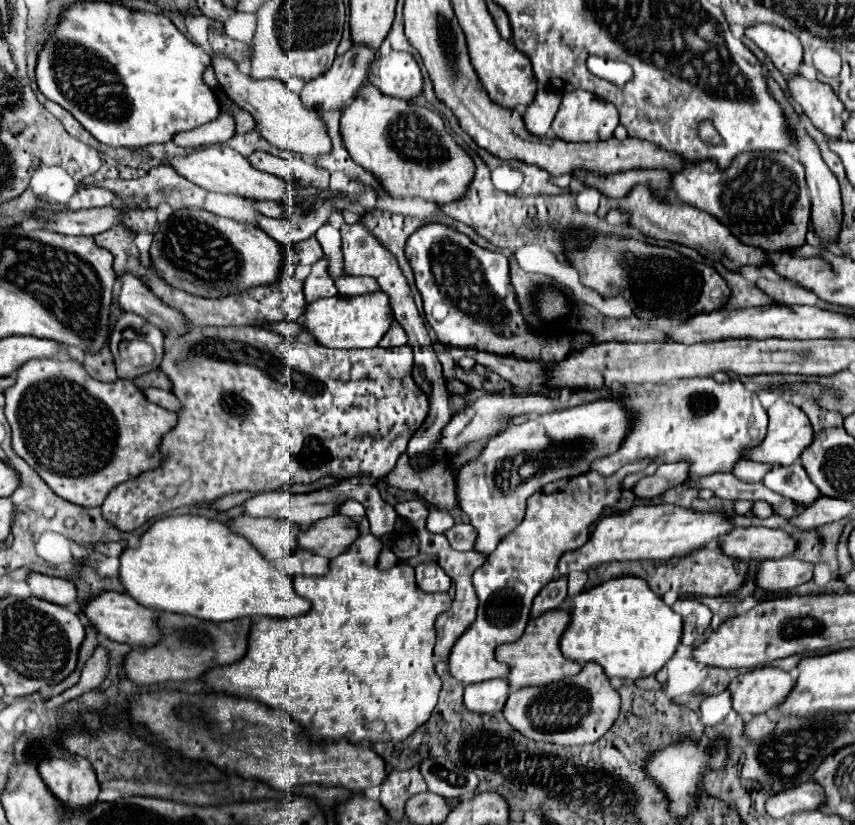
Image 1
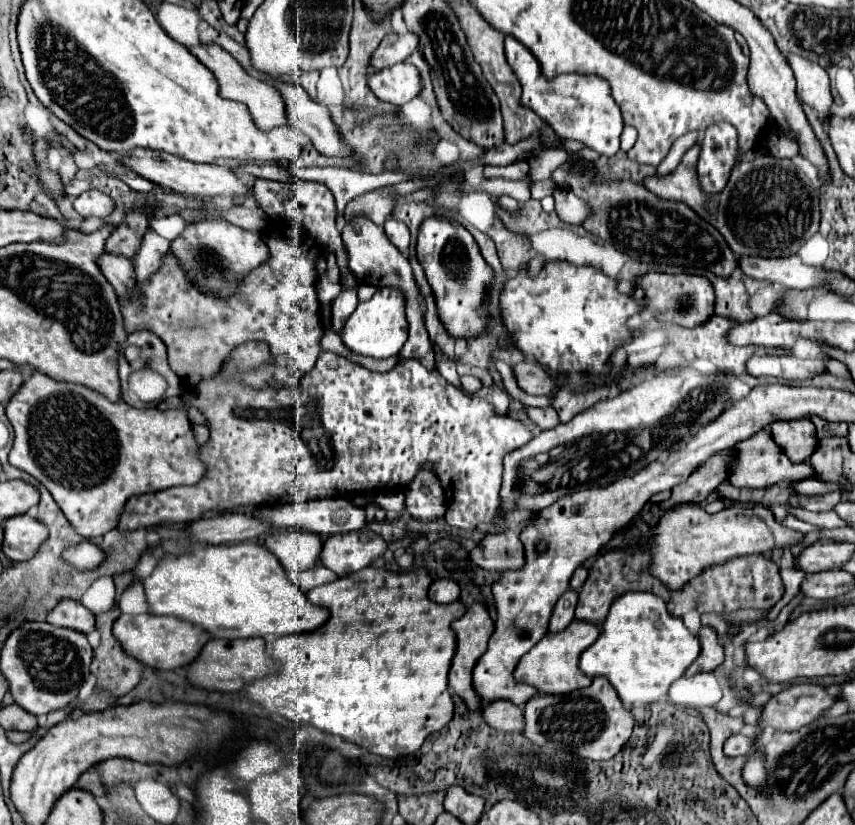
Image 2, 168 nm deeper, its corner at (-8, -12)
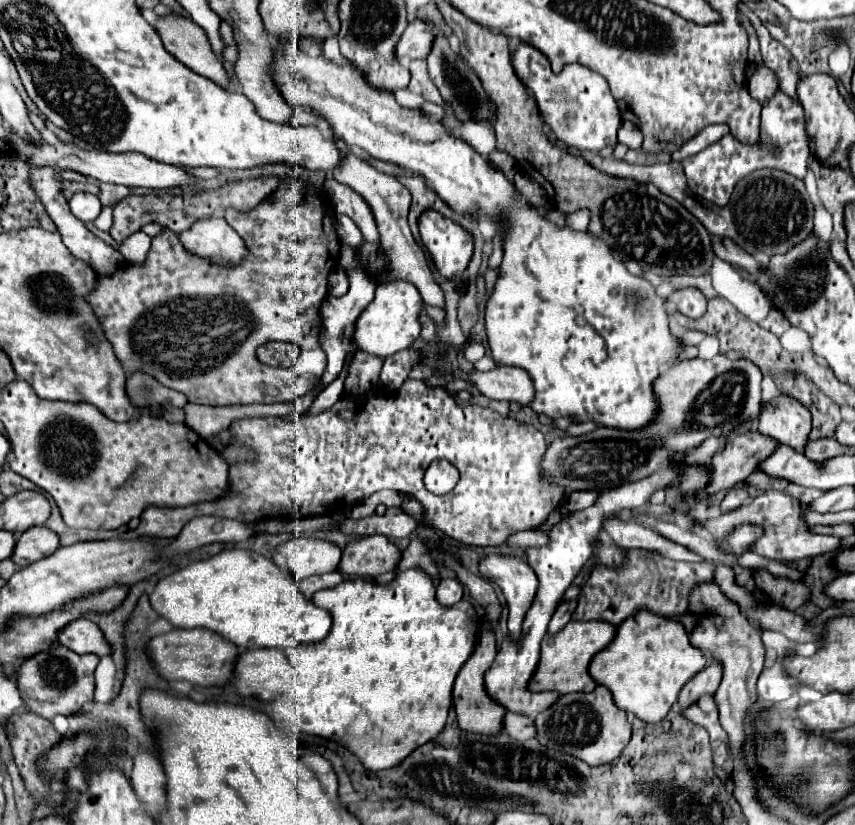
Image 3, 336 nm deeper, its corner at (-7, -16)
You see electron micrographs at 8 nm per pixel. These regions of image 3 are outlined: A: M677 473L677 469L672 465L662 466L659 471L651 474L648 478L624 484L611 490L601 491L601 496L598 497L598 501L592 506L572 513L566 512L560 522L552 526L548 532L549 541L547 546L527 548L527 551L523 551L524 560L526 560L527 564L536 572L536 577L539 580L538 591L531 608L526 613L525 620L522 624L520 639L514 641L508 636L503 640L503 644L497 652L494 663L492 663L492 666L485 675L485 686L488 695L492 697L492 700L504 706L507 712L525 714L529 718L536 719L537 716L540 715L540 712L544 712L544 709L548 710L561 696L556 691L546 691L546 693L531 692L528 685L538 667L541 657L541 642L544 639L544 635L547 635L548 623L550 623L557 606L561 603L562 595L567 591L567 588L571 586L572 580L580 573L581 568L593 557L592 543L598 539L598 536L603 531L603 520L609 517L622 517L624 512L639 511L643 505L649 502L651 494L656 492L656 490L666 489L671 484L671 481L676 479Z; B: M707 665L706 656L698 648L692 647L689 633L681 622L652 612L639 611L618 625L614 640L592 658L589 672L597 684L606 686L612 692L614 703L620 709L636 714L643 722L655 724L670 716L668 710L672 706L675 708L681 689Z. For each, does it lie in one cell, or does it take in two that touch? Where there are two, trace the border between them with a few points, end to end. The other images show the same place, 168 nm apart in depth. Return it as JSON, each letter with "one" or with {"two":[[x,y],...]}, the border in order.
{"A":"one","B":"one"}

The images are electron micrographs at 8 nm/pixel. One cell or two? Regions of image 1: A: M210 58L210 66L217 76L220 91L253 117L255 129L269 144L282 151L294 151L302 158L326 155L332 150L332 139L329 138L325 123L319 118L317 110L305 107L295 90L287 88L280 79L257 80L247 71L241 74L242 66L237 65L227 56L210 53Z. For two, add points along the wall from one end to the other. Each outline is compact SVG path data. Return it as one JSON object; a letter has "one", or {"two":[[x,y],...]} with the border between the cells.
{"A":"one"}

